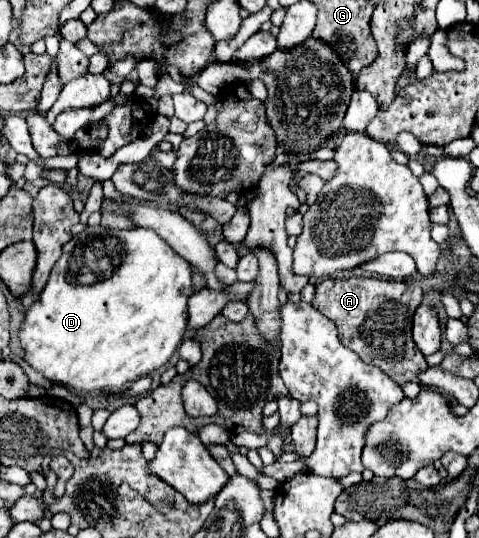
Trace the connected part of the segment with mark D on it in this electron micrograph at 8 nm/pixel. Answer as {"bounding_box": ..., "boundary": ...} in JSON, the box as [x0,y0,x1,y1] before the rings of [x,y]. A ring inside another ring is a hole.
{"bounding_box":[19,226,193,392],"boundary":[[[87,226],[81,234],[73,236],[67,244],[63,244],[63,254],[57,260],[57,264],[53,266],[51,278],[47,282],[47,286],[43,288],[43,292],[39,294],[39,298],[29,306],[21,332],[19,332],[19,340],[27,352],[27,362],[41,372],[47,380],[51,382],[61,382],[67,384],[69,388],[77,390],[77,392],[89,392],[89,390],[103,390],[103,388],[121,388],[127,382],[133,382],[141,376],[147,376],[149,372],[161,368],[163,364],[169,362],[169,358],[173,356],[173,352],[177,350],[177,346],[183,340],[183,334],[187,330],[187,300],[193,294],[193,284],[191,284],[191,264],[179,256],[177,252],[173,252],[173,248],[161,240],[161,236],[157,236],[157,232],[153,232],[151,228],[127,228],[127,230],[113,230],[113,228],[105,228],[105,226]]]}

